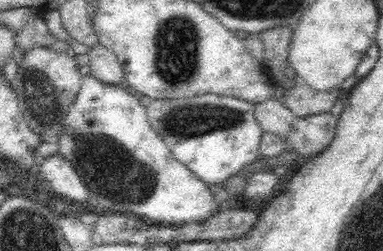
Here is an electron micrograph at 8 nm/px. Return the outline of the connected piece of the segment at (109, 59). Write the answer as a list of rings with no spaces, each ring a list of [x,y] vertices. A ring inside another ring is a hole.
[[[92,46],[86,61],[91,69],[91,76],[100,82],[110,85],[119,85],[124,81],[124,70],[116,55],[105,46]]]

